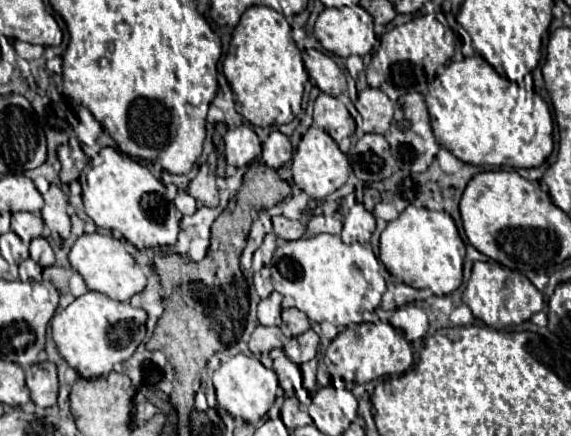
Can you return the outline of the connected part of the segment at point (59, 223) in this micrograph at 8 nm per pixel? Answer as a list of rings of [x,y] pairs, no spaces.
[[[52,184],[50,190],[44,194],[44,208],[42,208],[42,218],[52,232],[52,238],[68,238],[70,234],[70,216],[66,208],[68,208],[66,194]]]

